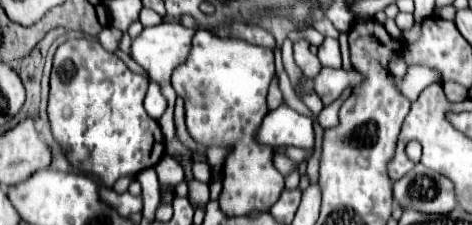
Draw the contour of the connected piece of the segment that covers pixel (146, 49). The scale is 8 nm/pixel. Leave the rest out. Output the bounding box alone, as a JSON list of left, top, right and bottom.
[131,19,195,142]

